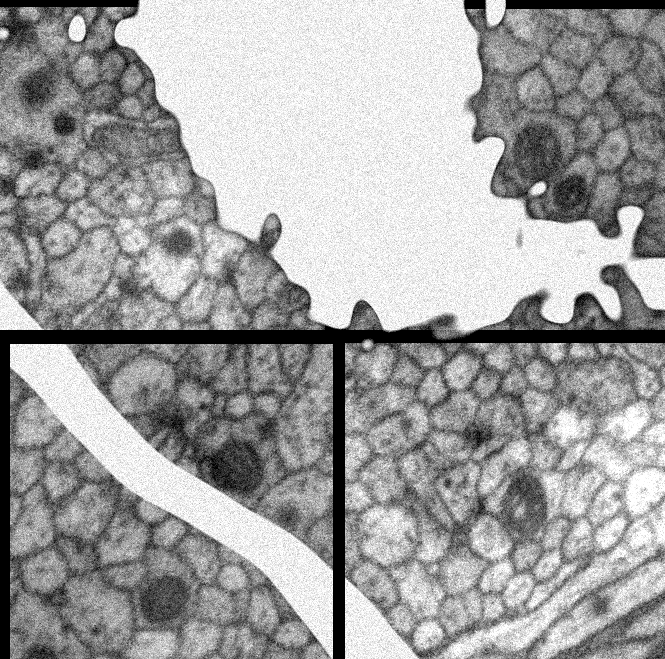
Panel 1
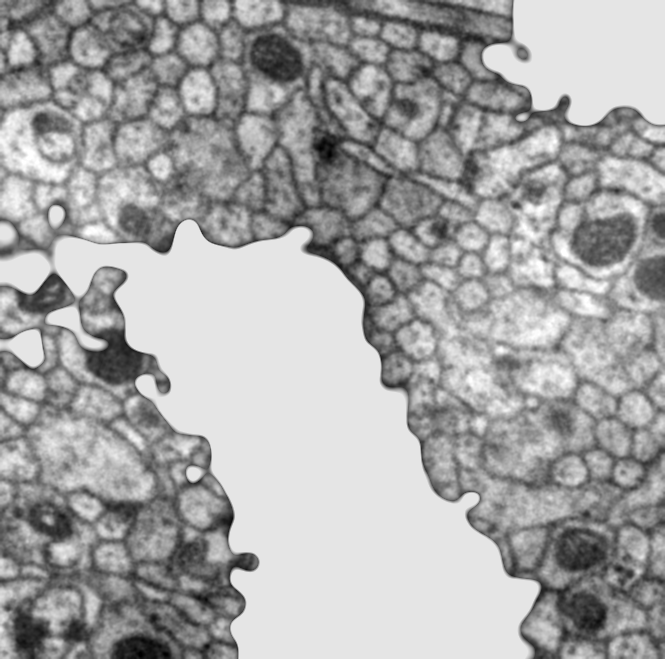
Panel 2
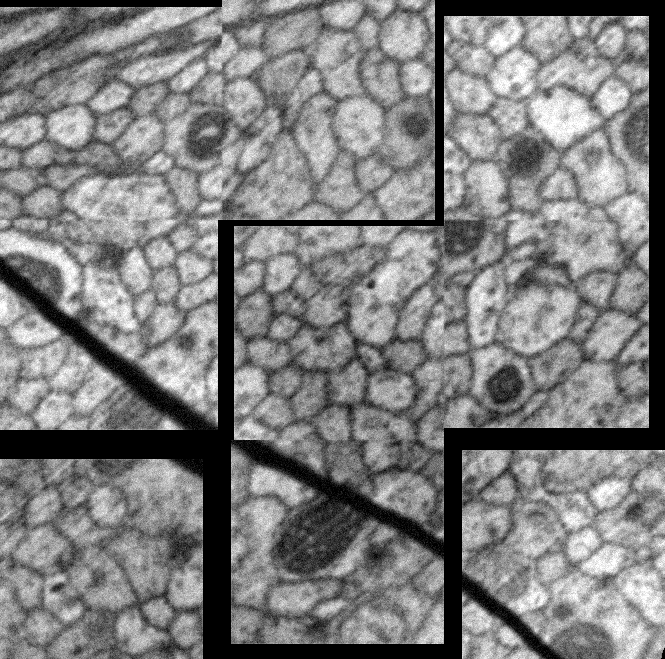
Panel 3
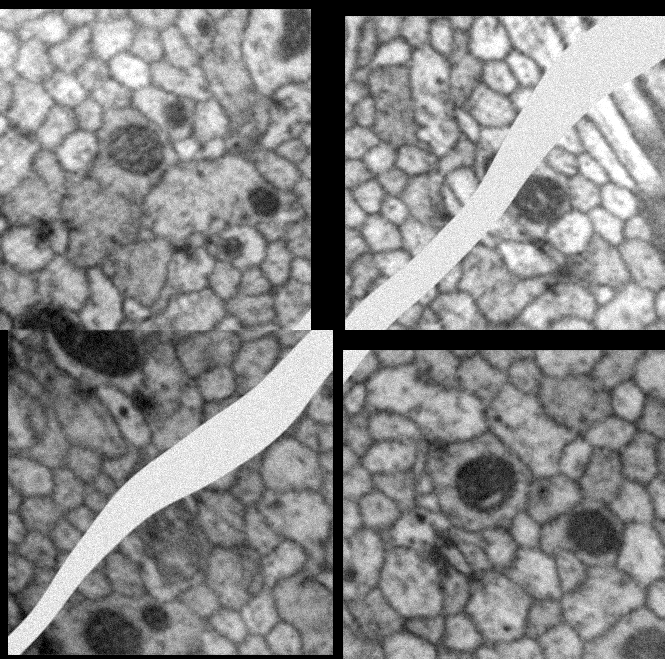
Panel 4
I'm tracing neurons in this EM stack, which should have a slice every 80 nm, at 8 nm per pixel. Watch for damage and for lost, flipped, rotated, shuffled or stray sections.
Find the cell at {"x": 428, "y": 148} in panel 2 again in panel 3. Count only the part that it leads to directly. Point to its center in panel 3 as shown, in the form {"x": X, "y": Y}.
{"x": 184, "y": 184}

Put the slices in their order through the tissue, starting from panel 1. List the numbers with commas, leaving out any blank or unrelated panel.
1, 4, 3, 2

